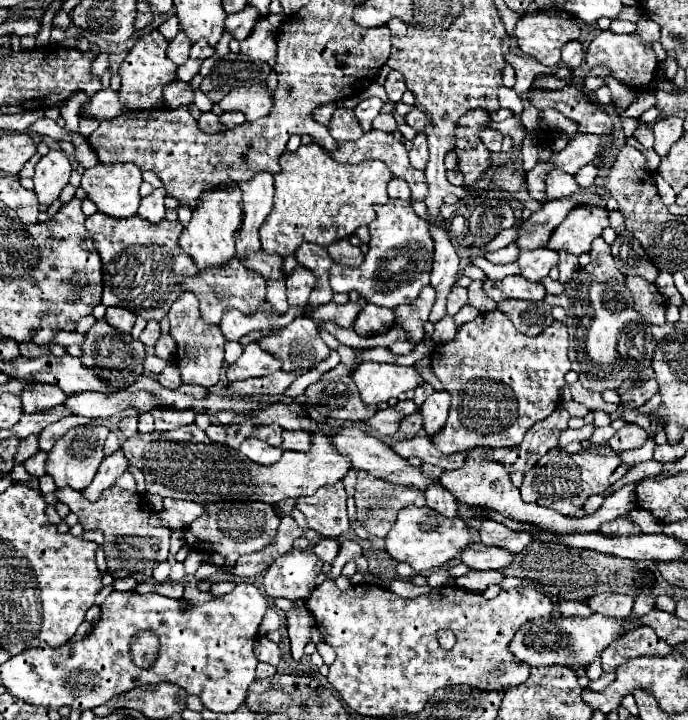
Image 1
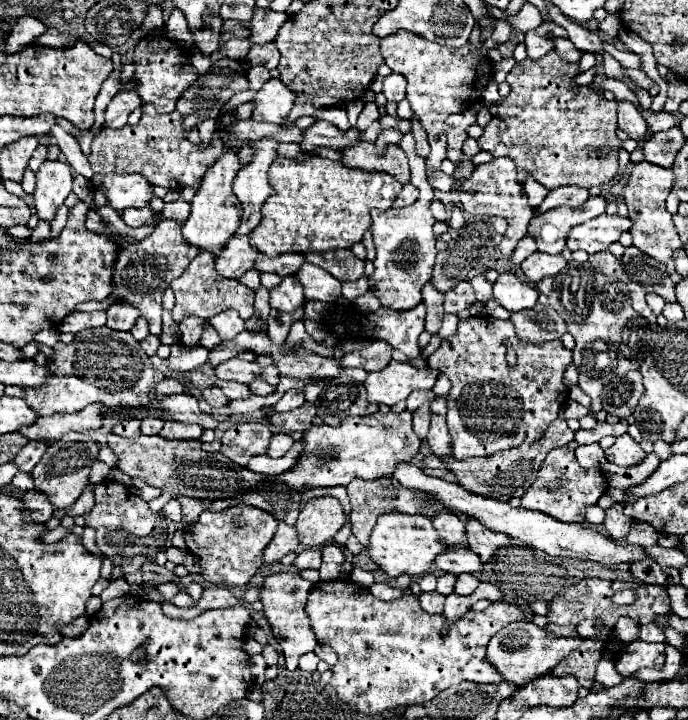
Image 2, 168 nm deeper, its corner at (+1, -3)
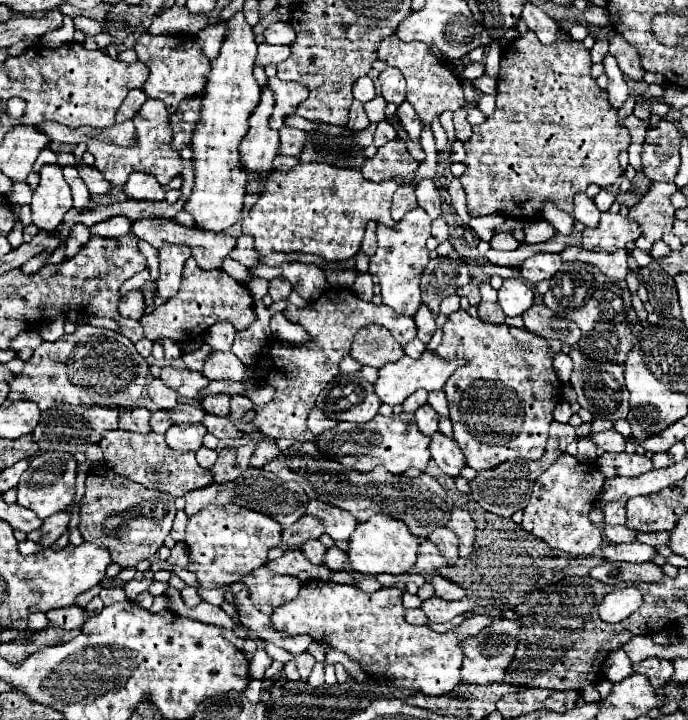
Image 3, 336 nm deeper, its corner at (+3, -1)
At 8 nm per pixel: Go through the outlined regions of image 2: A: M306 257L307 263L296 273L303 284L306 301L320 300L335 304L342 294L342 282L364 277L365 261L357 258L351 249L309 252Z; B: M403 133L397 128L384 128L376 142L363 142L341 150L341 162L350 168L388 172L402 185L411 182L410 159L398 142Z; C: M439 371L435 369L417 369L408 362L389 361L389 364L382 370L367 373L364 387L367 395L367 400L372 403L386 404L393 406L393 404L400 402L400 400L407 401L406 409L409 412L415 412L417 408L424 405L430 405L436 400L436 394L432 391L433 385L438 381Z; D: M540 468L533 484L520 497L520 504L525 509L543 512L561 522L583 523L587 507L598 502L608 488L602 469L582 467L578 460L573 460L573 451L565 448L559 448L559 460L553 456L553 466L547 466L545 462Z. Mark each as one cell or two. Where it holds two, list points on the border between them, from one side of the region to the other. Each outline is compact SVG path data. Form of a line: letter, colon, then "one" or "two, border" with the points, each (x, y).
A: two, border (307, 263), (319, 265), (342, 281)
B: two, border (376, 142), (376, 147), (379, 150), (387, 143), (397, 143)
C: two, border (431, 390), (414, 390), (406, 400)
D: one

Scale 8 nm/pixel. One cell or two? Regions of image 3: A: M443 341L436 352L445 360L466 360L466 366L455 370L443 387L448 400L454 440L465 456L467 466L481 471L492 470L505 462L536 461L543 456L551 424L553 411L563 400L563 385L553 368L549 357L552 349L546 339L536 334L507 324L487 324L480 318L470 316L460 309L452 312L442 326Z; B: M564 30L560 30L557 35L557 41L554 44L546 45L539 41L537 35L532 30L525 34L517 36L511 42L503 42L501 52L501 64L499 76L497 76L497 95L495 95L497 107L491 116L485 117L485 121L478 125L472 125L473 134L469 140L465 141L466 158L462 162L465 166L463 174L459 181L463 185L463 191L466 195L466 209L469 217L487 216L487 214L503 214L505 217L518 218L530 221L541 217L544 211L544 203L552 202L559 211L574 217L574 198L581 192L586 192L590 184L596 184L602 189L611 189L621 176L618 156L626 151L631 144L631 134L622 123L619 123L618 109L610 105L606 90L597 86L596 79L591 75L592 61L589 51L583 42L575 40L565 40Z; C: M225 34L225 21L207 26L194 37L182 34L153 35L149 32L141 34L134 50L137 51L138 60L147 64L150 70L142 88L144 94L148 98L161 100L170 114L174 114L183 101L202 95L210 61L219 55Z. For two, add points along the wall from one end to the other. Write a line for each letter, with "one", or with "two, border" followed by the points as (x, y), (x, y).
A: one
B: one
C: two, border (195, 37), (195, 41), (209, 61)

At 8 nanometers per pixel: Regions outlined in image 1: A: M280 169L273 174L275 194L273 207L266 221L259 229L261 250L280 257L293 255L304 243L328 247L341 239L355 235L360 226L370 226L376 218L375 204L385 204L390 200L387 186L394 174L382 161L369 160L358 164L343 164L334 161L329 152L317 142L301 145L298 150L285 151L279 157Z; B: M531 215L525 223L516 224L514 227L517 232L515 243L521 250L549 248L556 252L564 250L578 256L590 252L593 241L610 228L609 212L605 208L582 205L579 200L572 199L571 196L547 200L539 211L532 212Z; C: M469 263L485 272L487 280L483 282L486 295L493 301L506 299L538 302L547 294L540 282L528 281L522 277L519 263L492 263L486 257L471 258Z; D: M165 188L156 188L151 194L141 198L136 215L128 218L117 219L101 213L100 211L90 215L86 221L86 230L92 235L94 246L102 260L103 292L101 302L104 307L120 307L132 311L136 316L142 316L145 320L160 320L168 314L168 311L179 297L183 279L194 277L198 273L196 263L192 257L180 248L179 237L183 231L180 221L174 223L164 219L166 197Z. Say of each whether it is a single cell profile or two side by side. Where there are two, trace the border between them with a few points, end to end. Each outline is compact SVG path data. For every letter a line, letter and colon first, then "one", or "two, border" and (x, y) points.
A: one
B: two, border (581, 205), (574, 207), (551, 233), (547, 241), (547, 247)
C: two, border (520, 274), (509, 274), (496, 280), (487, 279)
D: two, border (136, 215), (155, 223), (164, 219)

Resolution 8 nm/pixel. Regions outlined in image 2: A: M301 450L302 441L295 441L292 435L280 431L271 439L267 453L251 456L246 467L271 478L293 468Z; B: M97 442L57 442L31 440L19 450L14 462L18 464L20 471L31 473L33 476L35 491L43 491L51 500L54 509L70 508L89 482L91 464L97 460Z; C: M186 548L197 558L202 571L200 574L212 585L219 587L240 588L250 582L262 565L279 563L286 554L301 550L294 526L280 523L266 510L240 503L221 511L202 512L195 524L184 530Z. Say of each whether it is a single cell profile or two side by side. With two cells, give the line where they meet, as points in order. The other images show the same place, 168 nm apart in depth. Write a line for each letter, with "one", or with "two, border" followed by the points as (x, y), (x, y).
A: two, border (296, 441), (278, 457), (273, 457), (266, 453)
B: two, border (50, 443), (32, 467), (31, 472)
C: two, border (279, 522), (272, 537), (262, 550), (260, 557), (262, 564)

